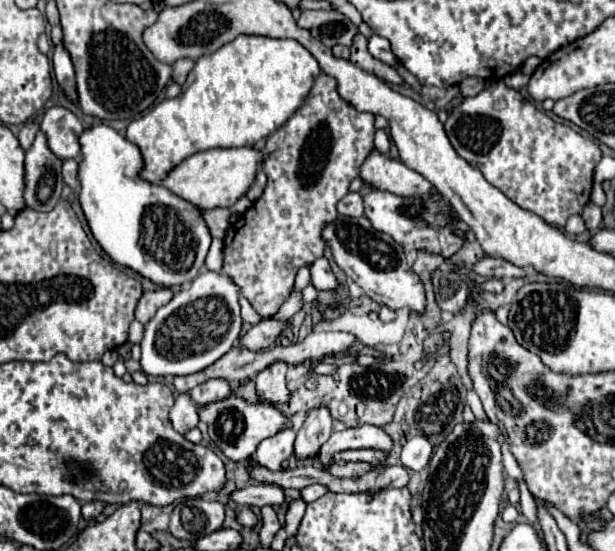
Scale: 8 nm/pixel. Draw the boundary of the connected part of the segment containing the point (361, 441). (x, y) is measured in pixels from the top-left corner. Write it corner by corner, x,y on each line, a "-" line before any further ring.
363,424
363,426
349,426
341,432
333,432
331,438
321,446
321,464
331,464
335,452
343,452
347,448
373,448
373,450
383,450
391,452
393,448
393,438
381,428
373,424

